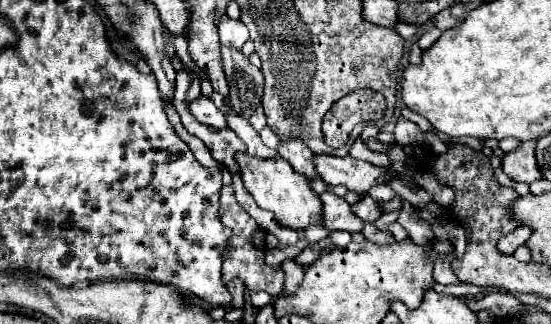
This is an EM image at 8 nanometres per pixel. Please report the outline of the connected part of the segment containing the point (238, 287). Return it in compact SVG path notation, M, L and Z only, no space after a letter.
M232 279L228 285L228 291L232 293L232 305L234 307L242 307L244 305L244 291L246 291L246 287L244 287L244 283L240 283L240 279Z

